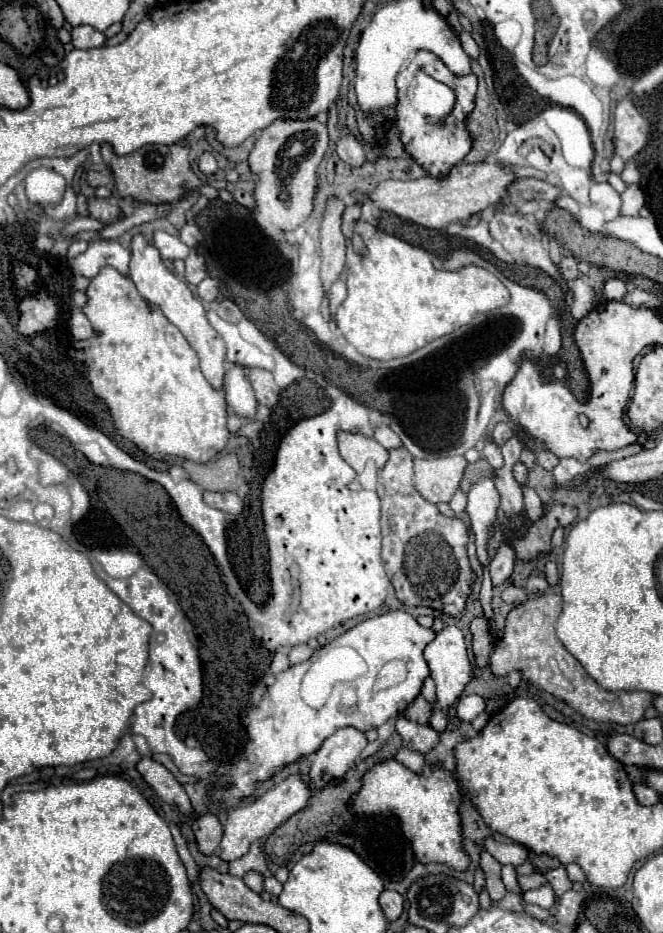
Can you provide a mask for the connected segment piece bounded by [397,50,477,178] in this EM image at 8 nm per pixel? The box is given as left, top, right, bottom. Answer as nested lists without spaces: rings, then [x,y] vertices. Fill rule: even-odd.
[[[419,50],[415,54],[415,58],[409,62],[409,66],[405,70],[399,72],[397,76],[397,88],[399,88],[399,100],[397,100],[397,118],[399,118],[399,134],[401,134],[401,142],[407,150],[407,154],[433,178],[447,178],[451,168],[461,162],[471,146],[473,146],[473,138],[471,132],[467,130],[467,116],[473,112],[475,108],[475,92],[477,92],[477,76],[475,74],[465,74],[465,76],[457,76],[453,74],[433,52],[427,50]],[[423,70],[425,74],[429,74],[431,78],[447,84],[453,92],[455,92],[455,106],[449,112],[449,116],[445,118],[445,124],[433,124],[429,118],[421,116],[409,102],[409,96],[413,92],[413,78],[415,72]]]

